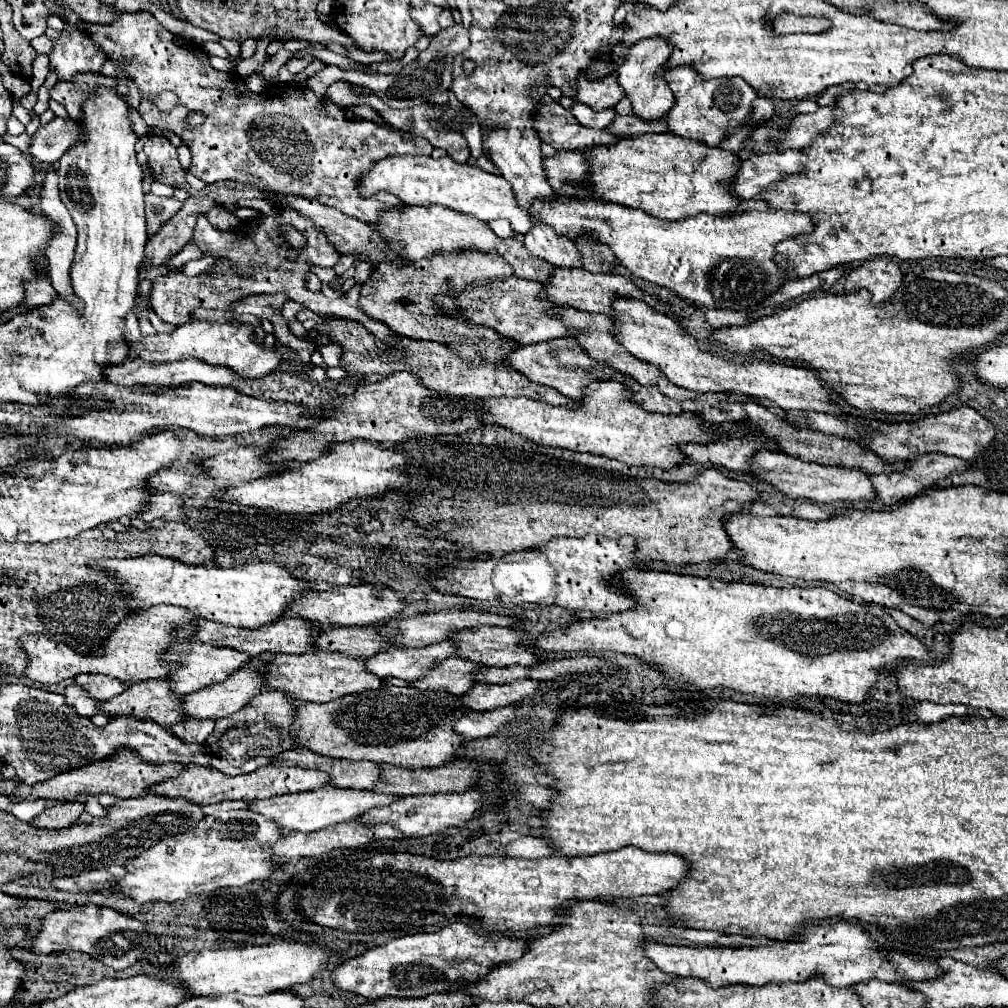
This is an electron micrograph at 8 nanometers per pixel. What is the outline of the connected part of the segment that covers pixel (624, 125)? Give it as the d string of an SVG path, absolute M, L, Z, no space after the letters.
M616 116L606 130L616 136L640 136L648 132L666 132L666 120L662 118L662 122L638 122L638 118L634 116Z

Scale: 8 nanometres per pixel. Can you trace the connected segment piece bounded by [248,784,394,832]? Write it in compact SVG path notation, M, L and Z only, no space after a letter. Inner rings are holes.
M322 786L316 790L296 792L296 794L282 794L268 800L252 800L248 802L248 808L252 812L262 814L276 826L280 826L284 832L314 832L338 822L350 822L356 820L360 814L364 814L370 808L376 806L388 806L394 798L386 794L376 794L370 790L338 790L334 786Z

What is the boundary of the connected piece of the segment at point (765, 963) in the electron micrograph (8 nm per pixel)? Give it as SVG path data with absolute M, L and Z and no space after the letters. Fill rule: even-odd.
M850 922L818 924L802 928L790 942L776 942L772 946L740 946L740 948L710 948L710 946L668 946L658 942L646 942L646 958L650 958L660 970L674 976L692 976L708 982L712 988L730 984L782 984L782 982L808 982L822 978L830 986L852 986L862 980L886 980L886 982L916 982L940 976L940 968L934 962L916 960L914 956L892 950L886 954L860 926Z

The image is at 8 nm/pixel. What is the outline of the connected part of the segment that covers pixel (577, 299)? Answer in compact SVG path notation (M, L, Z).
M556 268L546 284L546 290L540 294L544 300L558 304L558 306L570 306L576 310L586 310L586 312L604 312L610 316L610 302L614 302L614 298L626 296L626 298L634 298L634 300L644 300L648 304L652 304L654 308L662 310L664 314L672 314L668 304L656 302L652 296L644 294L642 290L638 290L628 278L624 276L616 276L616 274L588 274L584 268L582 270L566 270L566 268Z

